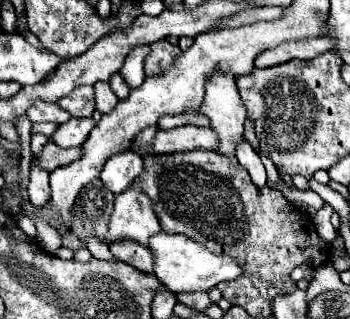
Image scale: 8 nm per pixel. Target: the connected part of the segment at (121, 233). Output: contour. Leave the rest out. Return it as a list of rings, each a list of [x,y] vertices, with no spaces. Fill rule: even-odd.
[[[131,186],[115,196],[115,210],[109,218],[109,230],[105,242],[113,244],[119,240],[133,240],[141,246],[149,246],[149,238],[161,232],[157,216],[151,208],[151,200]]]

